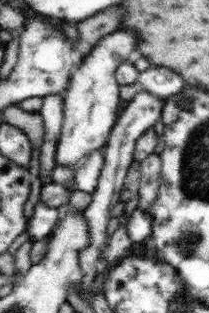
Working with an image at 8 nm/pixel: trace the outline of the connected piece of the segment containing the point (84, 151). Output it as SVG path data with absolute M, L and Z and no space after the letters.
M116 31L116 33L105 35L88 55L78 60L79 63L70 77L69 86L63 94L63 124L57 150L57 161L59 161L61 165L75 167L79 165L90 152L99 150L108 142L112 127L119 116L117 109L120 107L120 98L118 95L118 87L120 87L120 84L115 78L115 73L119 64L128 61L128 55L130 55L132 51L136 51L136 47L134 47L134 31Z

